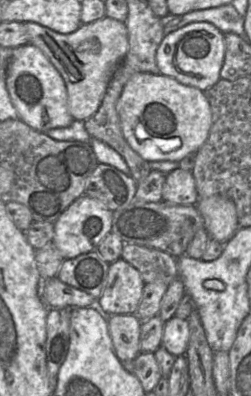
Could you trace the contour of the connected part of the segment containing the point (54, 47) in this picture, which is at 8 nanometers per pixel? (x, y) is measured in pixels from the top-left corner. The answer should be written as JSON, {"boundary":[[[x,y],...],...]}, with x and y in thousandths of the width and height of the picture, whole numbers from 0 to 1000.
{"boundary":[[[418,40],[367,58],[323,61],[319,68],[303,78],[295,78],[287,83],[271,83],[271,86],[247,86],[247,83],[223,81],[191,68],[167,66],[139,56],[100,56],[100,66],[104,66],[112,86],[116,86],[120,109],[139,114],[143,119],[151,119],[191,144],[191,149],[203,154],[203,159],[223,169],[223,174],[247,189],[247,194],[259,205],[259,212],[263,212],[263,225],[267,225],[271,275],[275,275],[275,283],[283,285],[283,290],[291,293],[291,298],[311,306],[339,306],[351,298],[359,298],[363,293],[371,293],[402,265],[402,258],[422,235],[426,220],[434,215],[434,207],[438,207],[462,172],[470,169],[470,164],[486,157],[486,152],[502,144],[502,139],[510,134],[510,126],[514,126],[510,78],[506,78],[498,56]]]}

